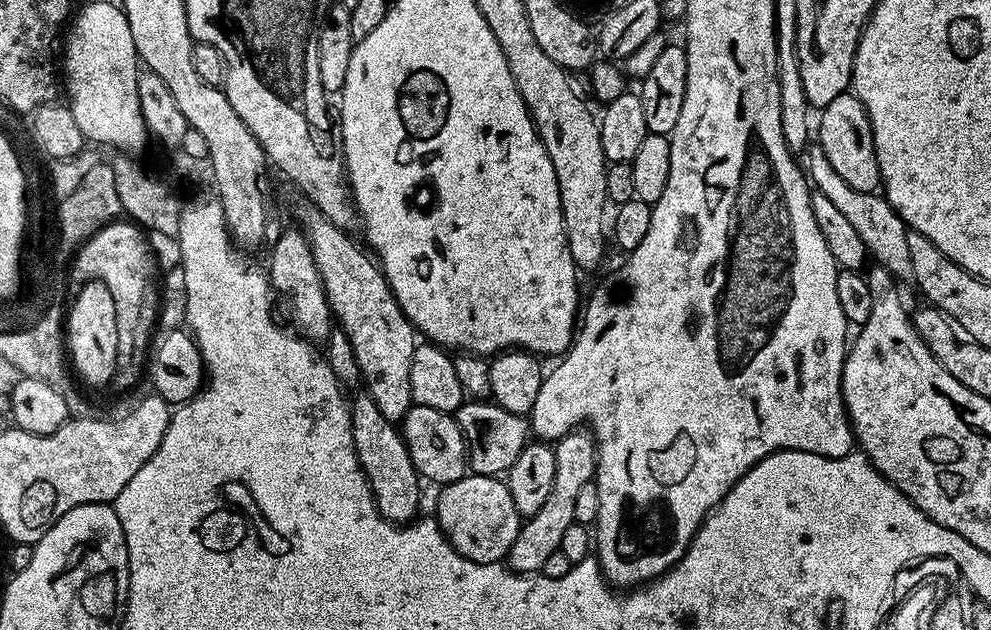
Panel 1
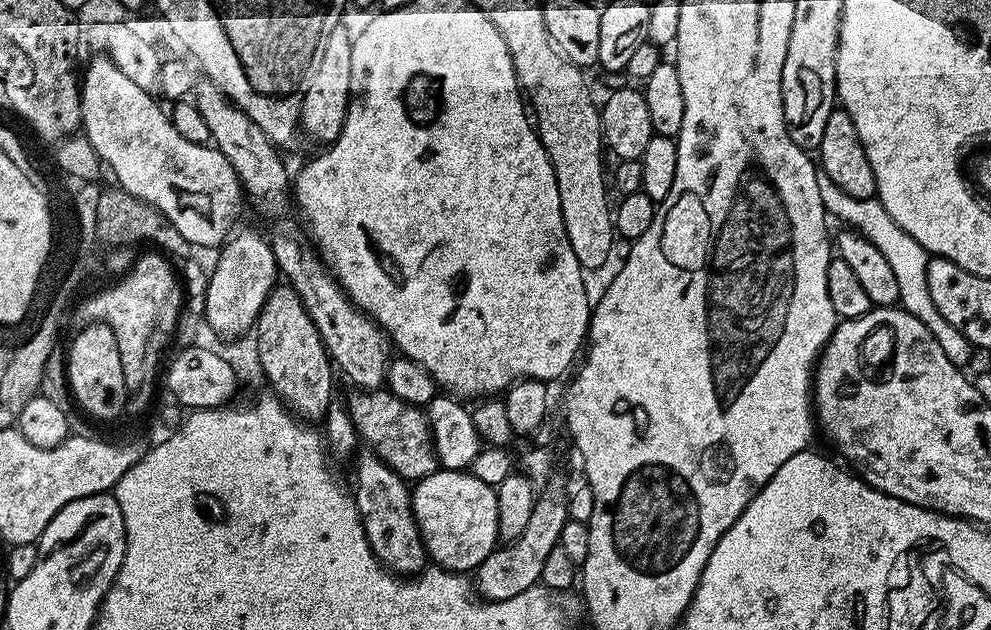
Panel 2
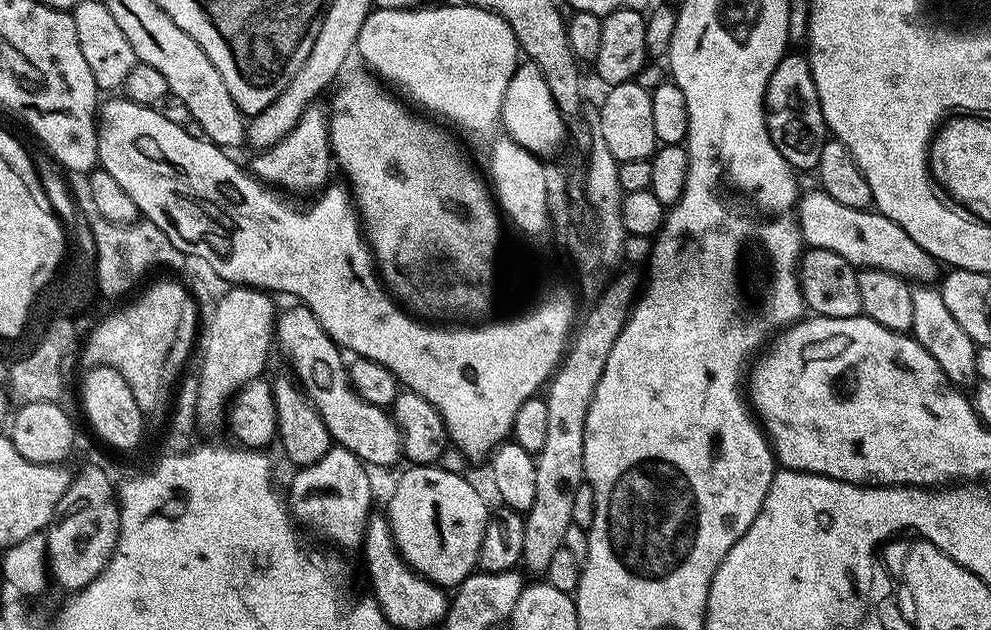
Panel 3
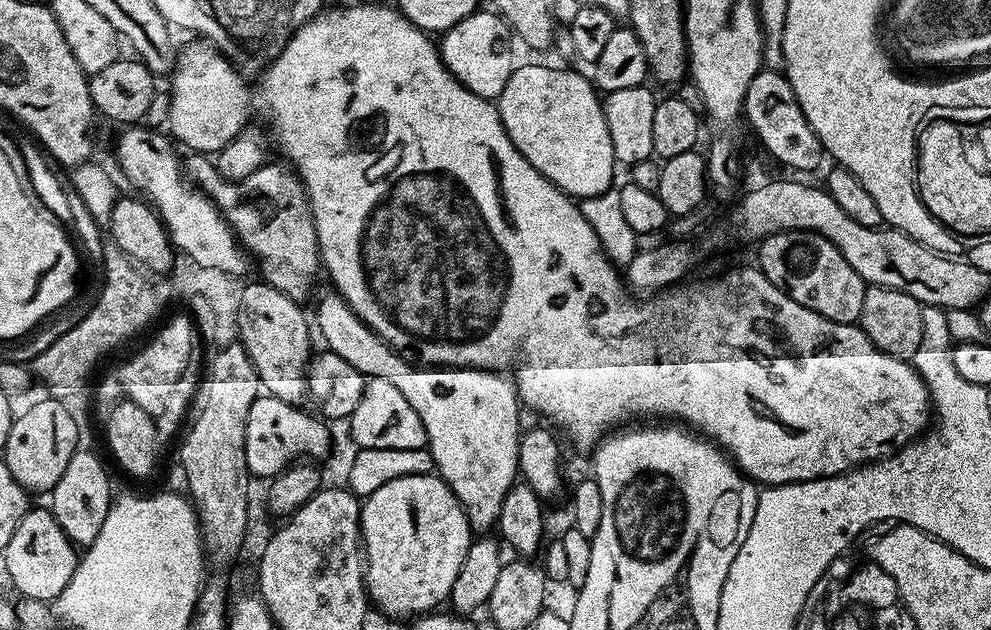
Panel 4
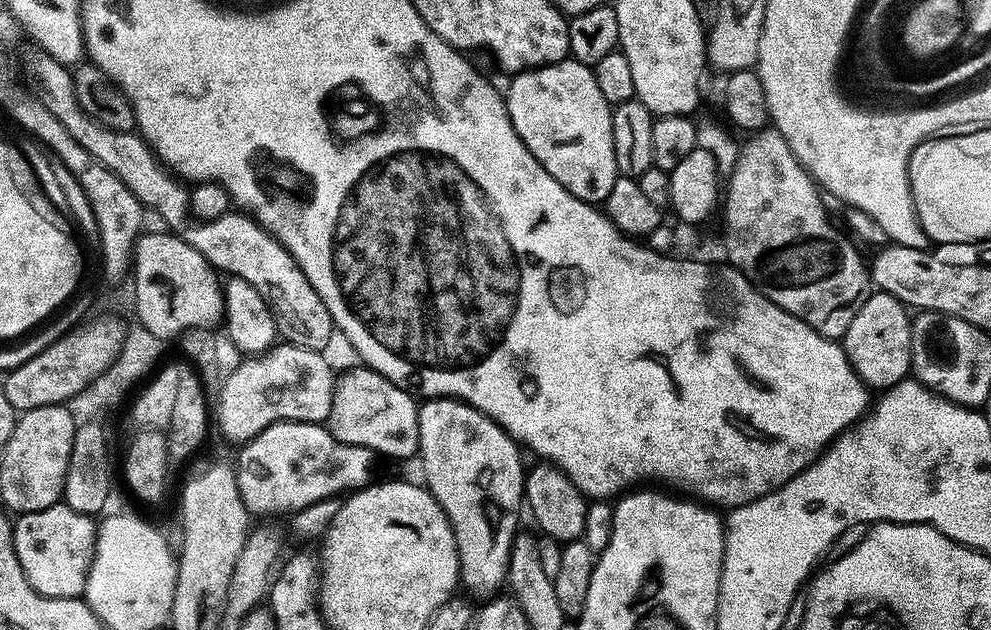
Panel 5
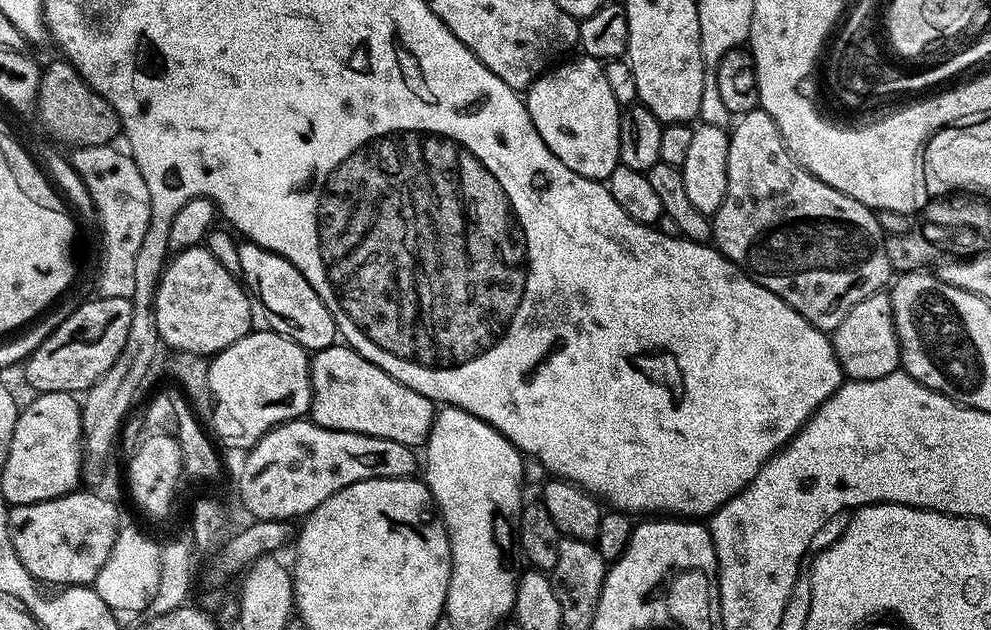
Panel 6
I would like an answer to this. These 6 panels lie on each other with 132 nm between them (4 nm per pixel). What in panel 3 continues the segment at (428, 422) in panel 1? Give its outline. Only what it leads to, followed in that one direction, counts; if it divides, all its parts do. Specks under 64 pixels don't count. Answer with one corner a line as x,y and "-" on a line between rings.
301,304
294,306
277,317
274,336
279,348
281,346
284,350
297,381
321,414
333,443
350,450
373,469
388,468
398,463
404,456
404,439
400,437
400,428
393,420
391,411
367,404
357,395
348,376
348,364
343,351
322,330
309,308

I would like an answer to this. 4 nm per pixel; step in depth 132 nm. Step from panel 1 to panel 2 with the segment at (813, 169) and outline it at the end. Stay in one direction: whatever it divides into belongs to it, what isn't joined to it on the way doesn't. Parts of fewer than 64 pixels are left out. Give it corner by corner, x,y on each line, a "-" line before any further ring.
821,167
816,169
816,177
818,178
818,194
822,194
822,206
825,213
829,217
837,216
838,219
845,220
848,223
845,225
849,229
858,230
861,236
874,242
874,246
878,246
878,250
882,250
882,254
886,254
886,262
890,262
890,270
894,270
894,278
898,281
899,307
914,314
914,318
918,318
918,322
922,322
928,327
930,334
934,334
934,342
938,342
938,346
942,346
942,350
946,354
946,358
950,358
950,362
954,362
957,366
964,366
964,363
971,358
972,352
974,353
974,346
961,332
954,330
954,326
950,326
950,322
946,322
946,318
942,318
942,314
938,314
938,306
934,306
934,302
930,298
930,286
926,286
929,252
917,240
910,238
910,234
906,234
906,230
902,230
902,226
898,226
898,222
894,222
894,218
890,218
886,206
879,198
863,200
850,197
834,184
833,179

